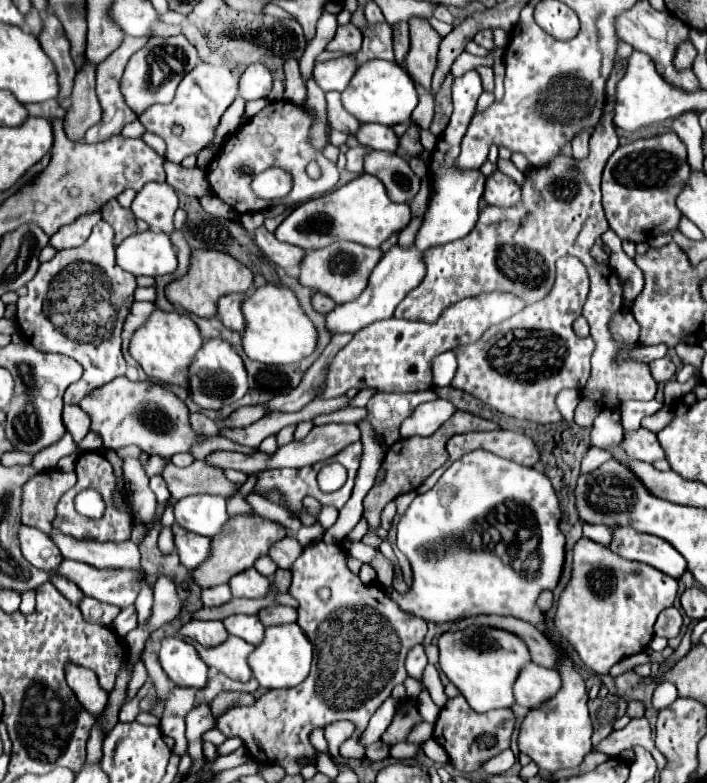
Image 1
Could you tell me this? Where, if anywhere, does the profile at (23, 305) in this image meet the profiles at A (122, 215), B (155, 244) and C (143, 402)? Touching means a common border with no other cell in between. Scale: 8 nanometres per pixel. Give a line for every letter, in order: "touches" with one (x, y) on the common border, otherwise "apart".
A: touches (112, 229)
B: touches (119, 265)
C: touches (98, 387)

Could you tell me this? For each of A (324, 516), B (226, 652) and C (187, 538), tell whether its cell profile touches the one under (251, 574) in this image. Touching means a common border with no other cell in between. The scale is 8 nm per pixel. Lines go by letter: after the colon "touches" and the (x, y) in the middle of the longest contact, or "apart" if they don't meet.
A: apart
B: apart
C: apart

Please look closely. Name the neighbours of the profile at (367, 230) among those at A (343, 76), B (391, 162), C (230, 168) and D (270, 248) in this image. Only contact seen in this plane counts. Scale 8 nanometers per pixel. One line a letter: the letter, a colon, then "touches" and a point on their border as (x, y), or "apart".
A: apart
B: touches (385, 188)
C: touches (304, 201)
D: touches (289, 243)

